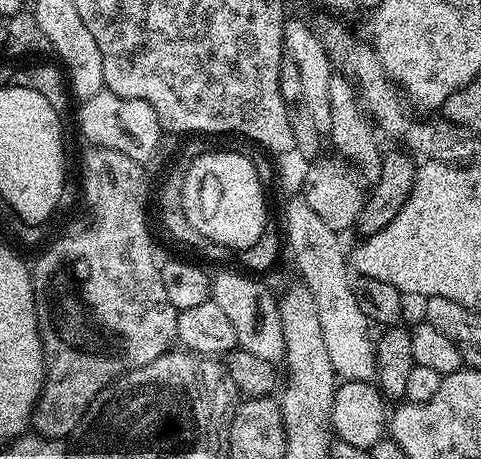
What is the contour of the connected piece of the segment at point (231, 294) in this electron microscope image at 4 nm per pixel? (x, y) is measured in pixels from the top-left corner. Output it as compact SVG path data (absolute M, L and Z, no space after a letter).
M238 272L213 273L210 282L210 295L213 302L232 324L241 351L256 354L256 358L281 361L286 355L286 348L282 333L282 318L276 311L275 301L274 304L270 301L269 290L258 281L261 279Z

